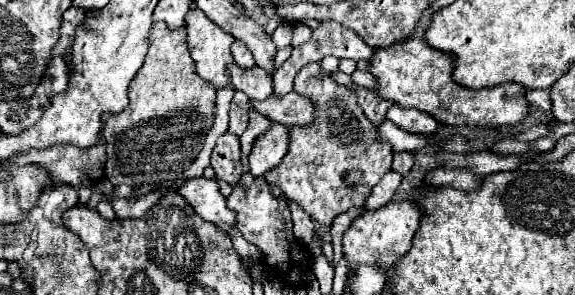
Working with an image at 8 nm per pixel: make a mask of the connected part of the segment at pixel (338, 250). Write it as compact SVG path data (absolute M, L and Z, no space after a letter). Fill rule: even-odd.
M353 208L347 210L345 214L341 214L339 218L333 220L333 228L331 228L331 236L333 236L333 248L335 248L335 256L333 256L333 264L337 264L343 258L343 234L345 230L351 226L351 222L363 214L365 208Z

